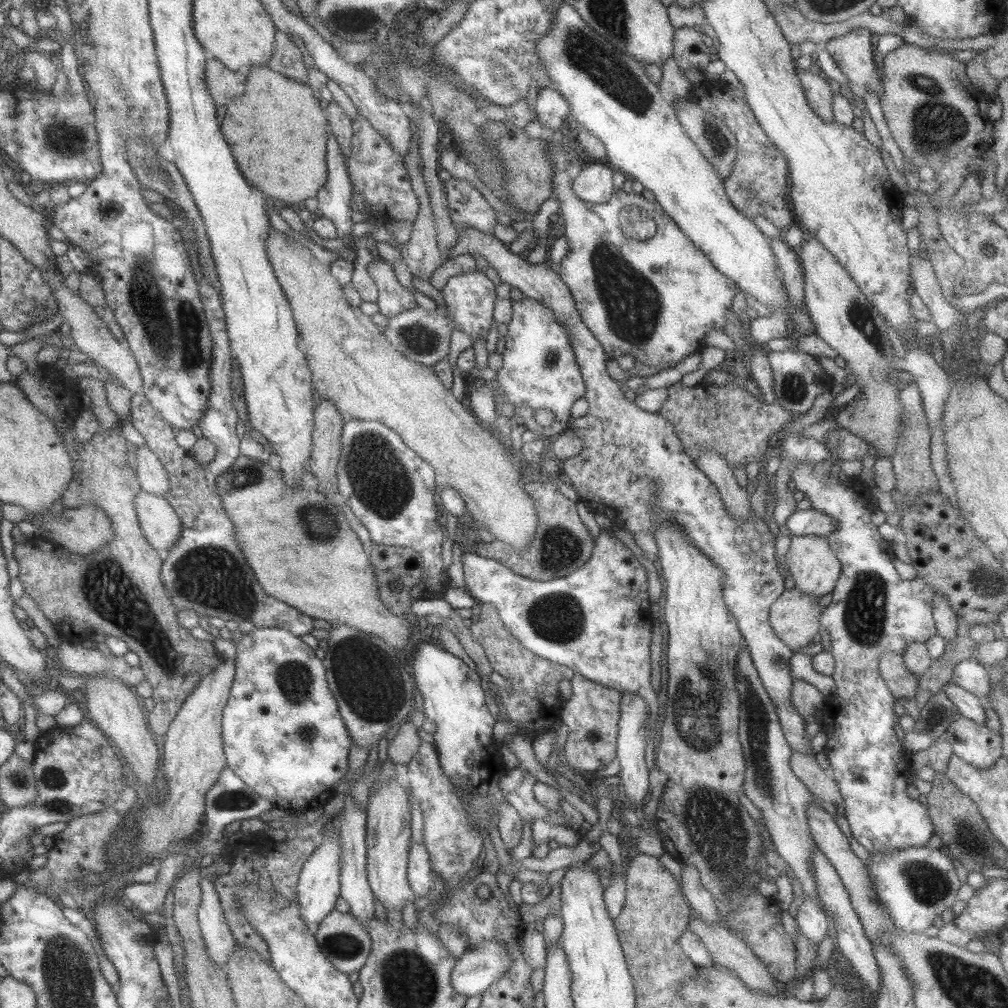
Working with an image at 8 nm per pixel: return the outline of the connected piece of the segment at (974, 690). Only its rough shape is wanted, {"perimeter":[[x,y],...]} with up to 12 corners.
{"perimeter":[[977,661],[955,664],[950,683],[978,696],[991,693],[988,672]]}

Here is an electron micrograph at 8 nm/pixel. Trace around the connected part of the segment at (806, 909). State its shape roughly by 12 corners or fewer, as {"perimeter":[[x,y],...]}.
{"perimeter":[[804,898],[795,921],[816,946],[829,928],[825,913]]}

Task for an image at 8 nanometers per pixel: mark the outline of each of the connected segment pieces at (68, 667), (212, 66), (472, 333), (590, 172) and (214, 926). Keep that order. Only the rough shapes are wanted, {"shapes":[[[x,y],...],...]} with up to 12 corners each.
{"shapes":[[[61,640],[54,659],[76,676],[111,673],[132,689],[138,666]],[[208,56],[204,85],[215,108],[245,92],[246,76]],[[482,271],[451,276],[440,290],[455,328],[485,337],[495,285]],[[593,163],[572,174],[575,196],[605,204],[613,193],[612,172]],[[201,878],[197,924],[209,960],[225,969],[235,940],[213,880]]]}

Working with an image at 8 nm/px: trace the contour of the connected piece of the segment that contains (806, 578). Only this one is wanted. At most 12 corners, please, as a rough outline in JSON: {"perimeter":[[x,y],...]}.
{"perimeter":[[793,535],[784,561],[794,586],[831,592],[841,565],[825,537]]}

